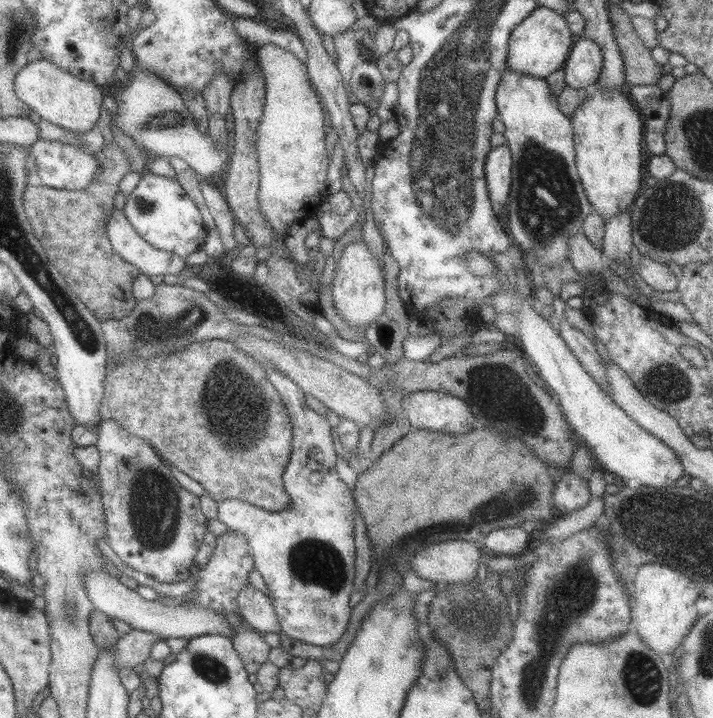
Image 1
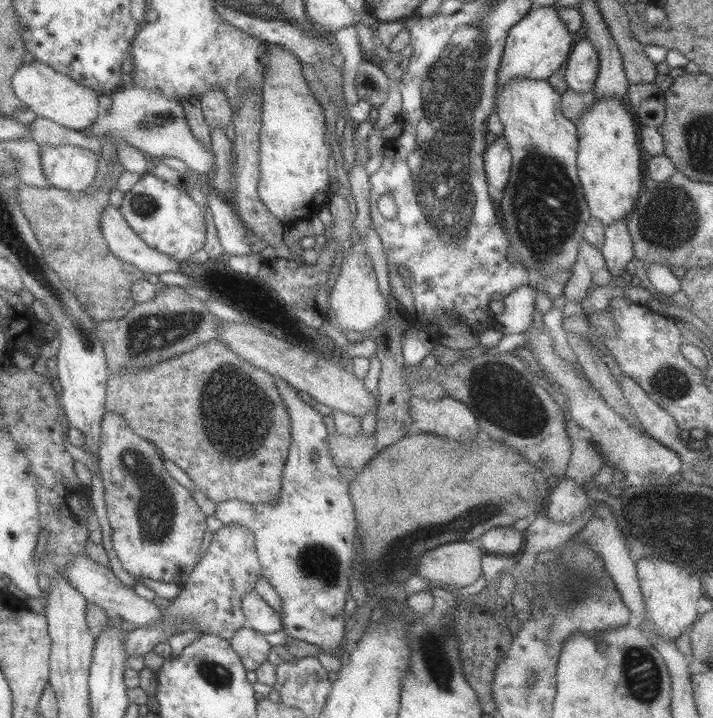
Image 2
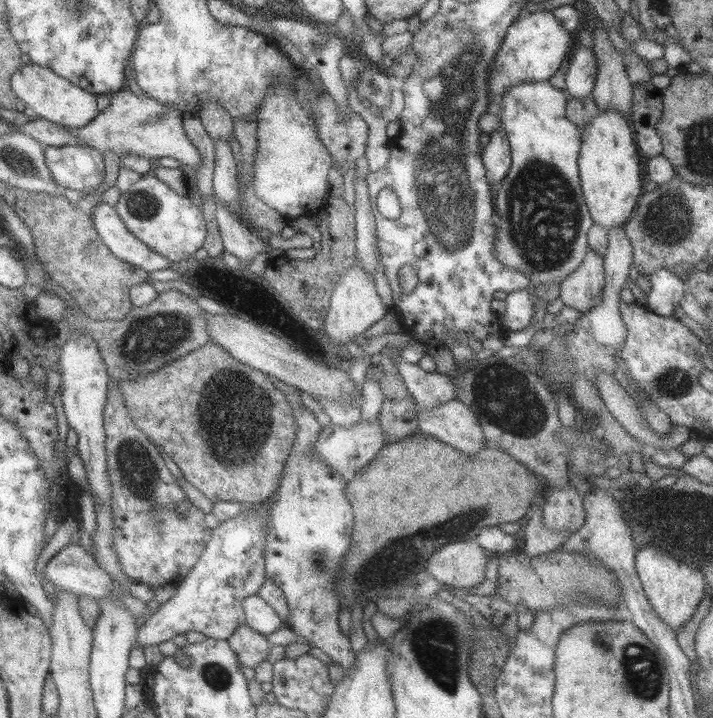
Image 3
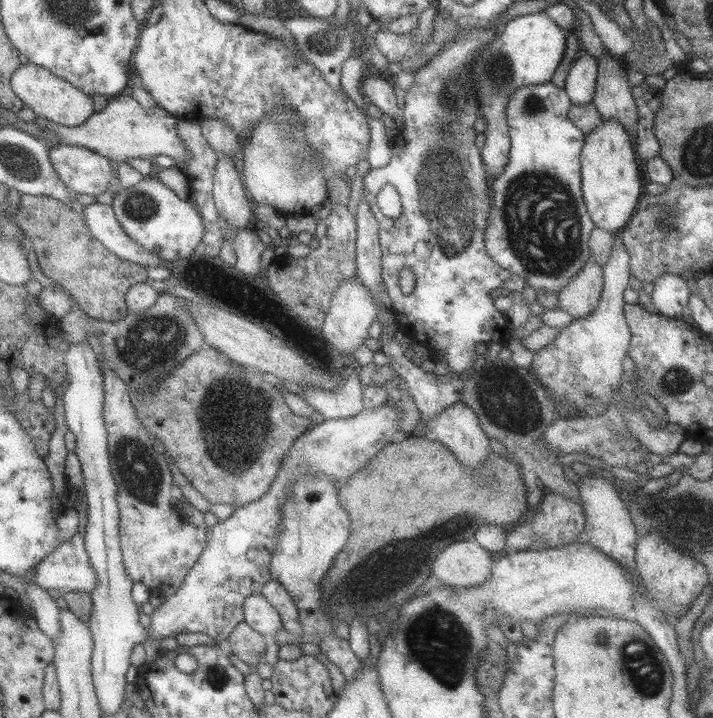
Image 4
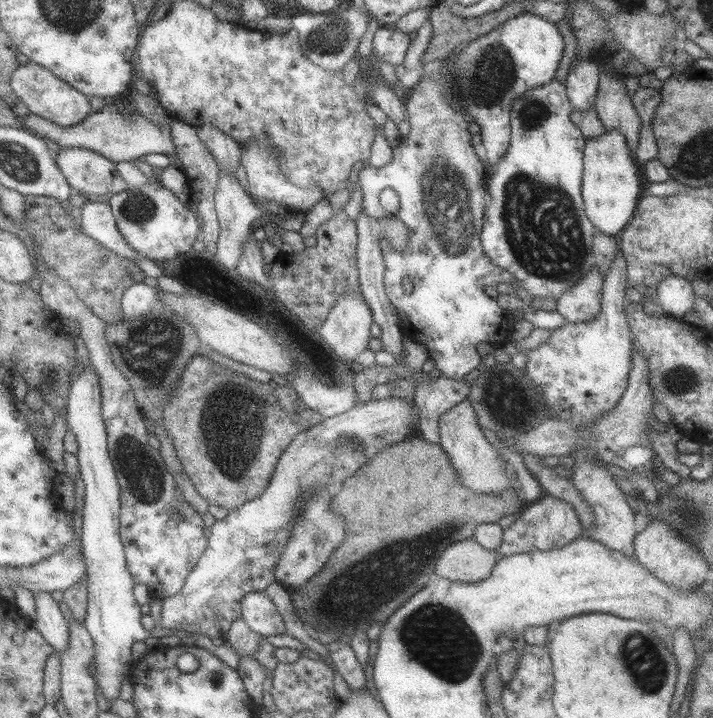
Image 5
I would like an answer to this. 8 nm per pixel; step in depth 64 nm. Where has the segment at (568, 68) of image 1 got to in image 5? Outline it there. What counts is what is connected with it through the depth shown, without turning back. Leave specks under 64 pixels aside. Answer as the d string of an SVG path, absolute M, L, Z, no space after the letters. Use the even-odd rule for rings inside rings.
M593 59L575 62L564 83L572 111L589 111L595 103L601 67Z

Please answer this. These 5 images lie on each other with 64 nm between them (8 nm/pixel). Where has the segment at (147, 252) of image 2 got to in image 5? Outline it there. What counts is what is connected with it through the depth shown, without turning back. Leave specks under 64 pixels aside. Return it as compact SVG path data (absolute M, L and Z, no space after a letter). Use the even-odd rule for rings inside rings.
M87 200L80 209L80 226L87 236L90 236L105 248L118 254L121 258L125 257L135 260L139 257L134 250L129 248L129 245L119 234L108 203L90 202Z

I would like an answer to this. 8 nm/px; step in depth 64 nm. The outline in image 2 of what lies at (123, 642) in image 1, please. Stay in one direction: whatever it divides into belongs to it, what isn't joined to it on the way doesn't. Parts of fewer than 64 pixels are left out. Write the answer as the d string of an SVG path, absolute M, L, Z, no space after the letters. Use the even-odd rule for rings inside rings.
M229 523L217 529L212 534L205 554L191 570L189 578L182 584L177 597L165 607L163 624L141 626L128 632L124 644L126 658L132 655L143 657L156 644L166 642L169 637L176 634L177 623L181 621L193 619L198 632L214 635L227 641L239 628L246 627L247 623L241 610L241 597L253 591L257 579L261 578L261 564L257 560L255 550L255 535L245 525Z

